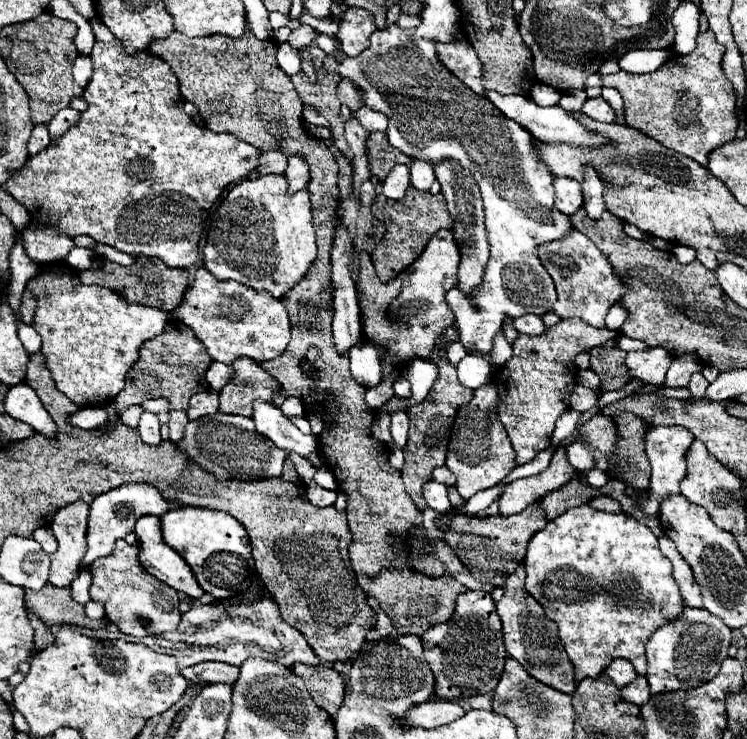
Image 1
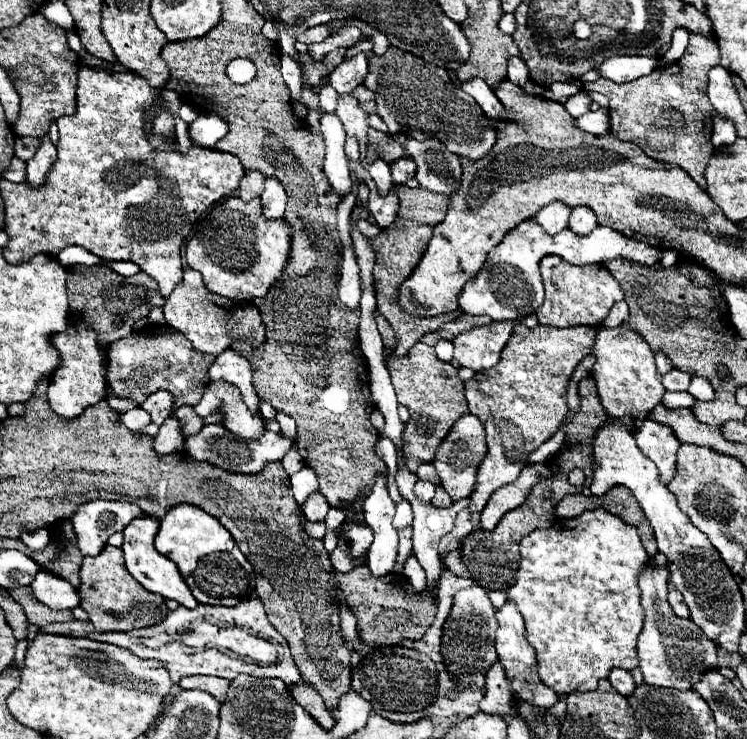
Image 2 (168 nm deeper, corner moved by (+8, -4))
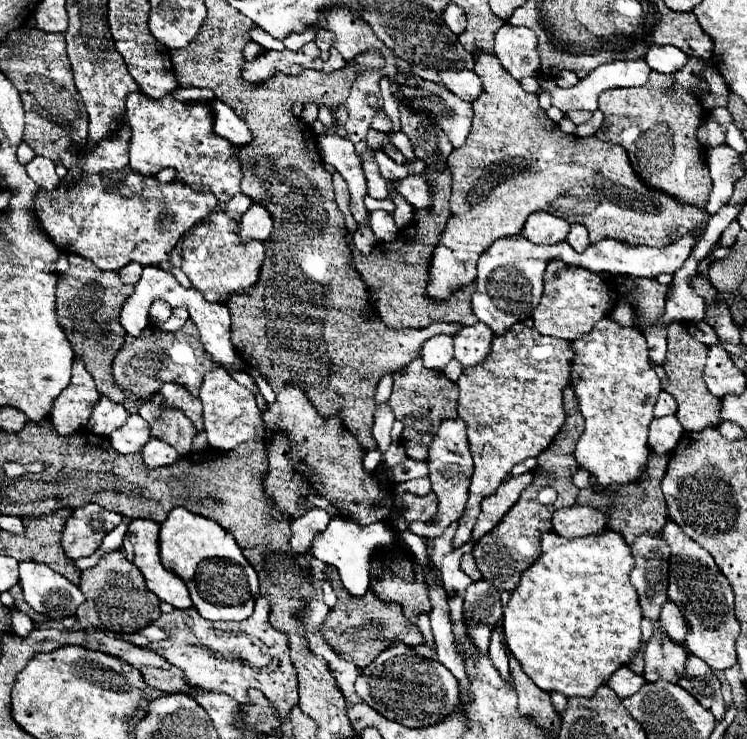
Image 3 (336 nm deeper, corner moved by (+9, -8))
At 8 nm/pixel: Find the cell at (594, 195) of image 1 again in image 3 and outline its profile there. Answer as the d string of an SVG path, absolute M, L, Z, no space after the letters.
M572 225L572 227L570 227L570 233L568 233L568 237L566 237L566 241L568 241L570 247L572 247L574 251L578 251L578 253L584 253L586 247L590 245L588 233L586 233L586 229L584 229L582 225Z

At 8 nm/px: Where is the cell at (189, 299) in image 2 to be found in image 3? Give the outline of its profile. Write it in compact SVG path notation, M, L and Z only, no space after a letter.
M154 299L152 307L150 307L150 313L148 313L150 323L156 323L156 325L164 323L170 315L172 315L172 307L166 301L162 301L162 299Z

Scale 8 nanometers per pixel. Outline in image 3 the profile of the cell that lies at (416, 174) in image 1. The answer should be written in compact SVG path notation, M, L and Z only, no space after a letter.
M374 151L374 159L376 159L378 167L380 167L382 177L384 177L384 179L390 179L390 181L404 179L404 177L408 177L408 175L412 175L412 173L422 173L422 171L426 169L426 167L420 167L418 161L408 161L408 163L404 163L404 165L398 165L398 163L394 163L394 161L392 161L386 153L382 153L382 151Z

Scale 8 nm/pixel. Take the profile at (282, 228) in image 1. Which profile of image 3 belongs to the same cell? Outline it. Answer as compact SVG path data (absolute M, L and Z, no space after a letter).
M218 211L192 227L182 239L182 271L206 301L224 303L230 293L244 291L258 281L264 261L264 243L250 241L248 245L242 245L238 241L238 227L238 221L232 221L224 211Z

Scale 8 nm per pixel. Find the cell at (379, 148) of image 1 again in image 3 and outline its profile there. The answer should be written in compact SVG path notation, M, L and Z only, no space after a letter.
M370 129L366 139L368 139L368 147L370 147L370 149L374 149L374 151L384 151L384 153L386 153L392 161L396 161L396 163L406 163L406 157L390 143L390 139L388 139L386 133L380 133L380 131Z

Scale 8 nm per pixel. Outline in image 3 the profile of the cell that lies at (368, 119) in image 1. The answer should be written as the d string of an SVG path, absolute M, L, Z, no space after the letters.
M390 133L390 139L392 139L392 145L396 145L406 155L408 161L416 159L416 155L412 151L412 145L410 145L410 141L408 141L408 137L404 133Z

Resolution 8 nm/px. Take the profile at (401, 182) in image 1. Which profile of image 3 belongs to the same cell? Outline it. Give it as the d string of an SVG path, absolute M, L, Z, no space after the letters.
M362 157L362 167L364 167L364 175L368 181L368 195L374 199L384 199L388 195L388 187L386 187L386 179L382 179L378 165L374 163L372 157Z

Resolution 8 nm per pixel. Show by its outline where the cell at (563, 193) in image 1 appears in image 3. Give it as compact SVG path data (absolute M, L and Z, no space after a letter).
M532 213L526 219L526 225L522 229L522 235L538 245L554 245L566 239L570 225L562 219L556 219L550 213Z

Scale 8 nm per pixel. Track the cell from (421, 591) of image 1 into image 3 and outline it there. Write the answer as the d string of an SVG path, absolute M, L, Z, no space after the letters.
M326 567L326 573L330 577L330 581L334 579L334 591L338 595L338 603L330 609L330 613L326 615L324 623L320 625L320 633L322 639L334 649L334 653L338 653L342 659L352 661L356 667L364 669L372 663L372 659L384 651L392 641L400 639L410 647L416 647L420 643L424 643L422 633L418 631L418 627L410 625L408 619L402 615L402 607L396 603L382 603L380 599L374 599L374 593L368 591L362 599L352 597L340 583L338 573L332 567Z

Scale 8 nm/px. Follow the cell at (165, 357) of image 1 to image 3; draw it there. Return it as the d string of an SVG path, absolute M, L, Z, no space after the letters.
M188 319L182 325L182 329L174 331L174 333L162 331L156 325L148 325L146 331L142 331L142 335L138 335L138 337L126 335L120 351L114 357L112 375L114 375L116 385L122 391L130 391L138 399L146 401L164 383L178 383L178 385L186 387L192 395L198 395L204 375L216 367L218 367L218 363L214 363L210 359L210 353L202 347L198 329Z

